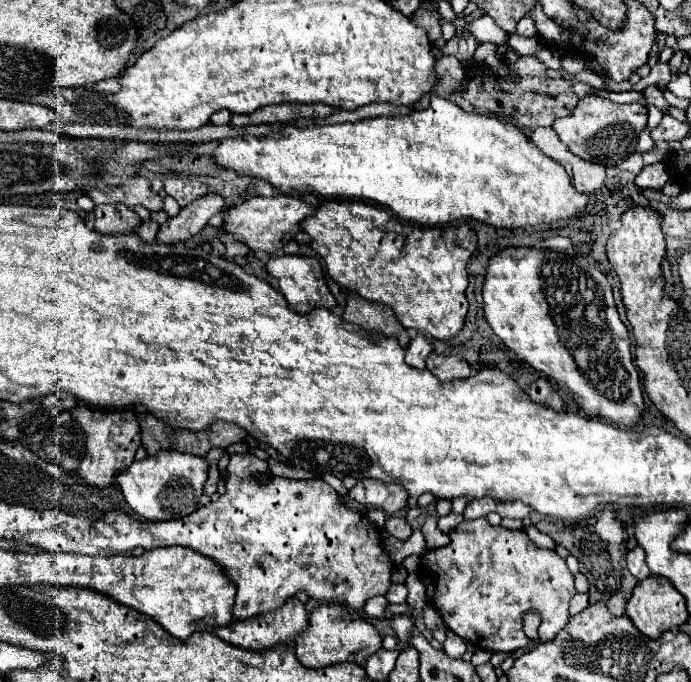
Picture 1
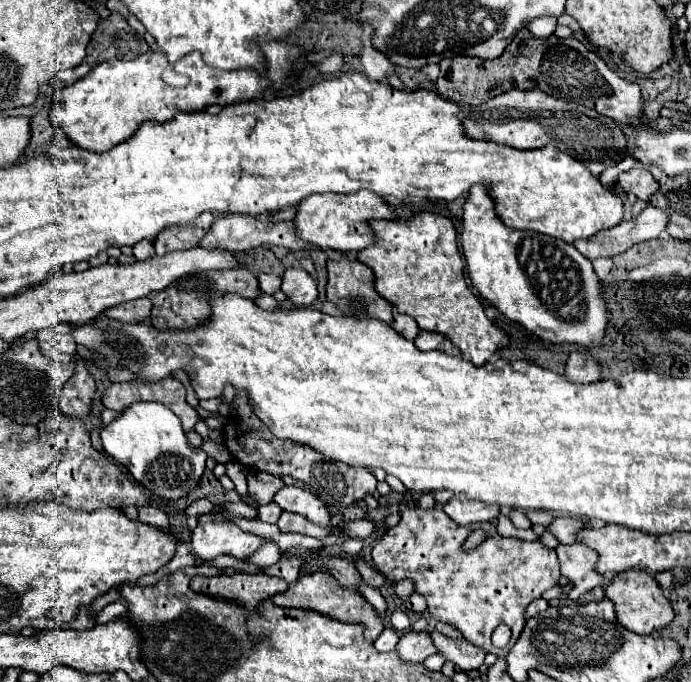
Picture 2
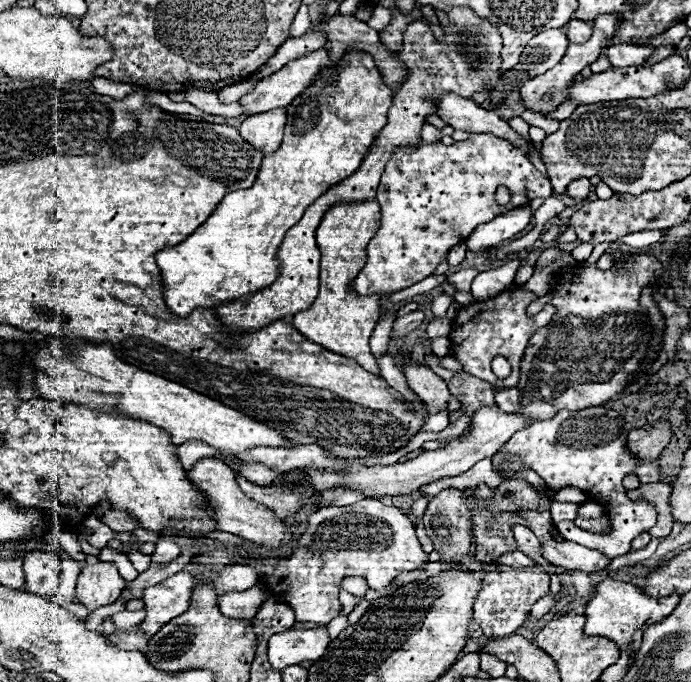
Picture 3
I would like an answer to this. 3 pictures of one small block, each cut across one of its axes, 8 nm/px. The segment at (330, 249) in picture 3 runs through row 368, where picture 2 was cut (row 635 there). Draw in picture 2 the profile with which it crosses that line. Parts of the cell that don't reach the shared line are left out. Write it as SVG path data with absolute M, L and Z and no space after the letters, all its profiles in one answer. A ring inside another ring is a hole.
M322 570L298 578L298 582L290 584L286 592L272 596L272 602L274 602L276 606L282 606L282 608L308 608L308 610L318 610L320 614L330 616L330 618L340 620L340 622L344 620L344 622L364 624L364 628L366 628L366 638L372 640L372 642L374 642L374 640L382 634L382 630L386 628L384 622L380 620L378 612L364 600L364 596L360 596L360 594L358 594L356 590L352 590L352 588L340 586L340 582L338 582L332 574L322 572Z

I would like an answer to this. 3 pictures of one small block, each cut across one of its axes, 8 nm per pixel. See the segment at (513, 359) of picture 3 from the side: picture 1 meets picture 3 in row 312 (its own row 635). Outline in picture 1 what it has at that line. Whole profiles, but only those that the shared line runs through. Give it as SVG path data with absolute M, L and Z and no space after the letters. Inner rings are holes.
M486 518L464 520L450 534L450 544L422 554L418 576L426 588L426 598L444 618L446 626L466 640L470 646L490 652L514 652L532 644L532 640L522 630L522 616L526 610L536 608L542 614L542 624L538 628L538 638L550 642L568 622L568 602L576 594L574 576L566 562L546 548L538 548L524 530L508 530L502 526L492 526Z

